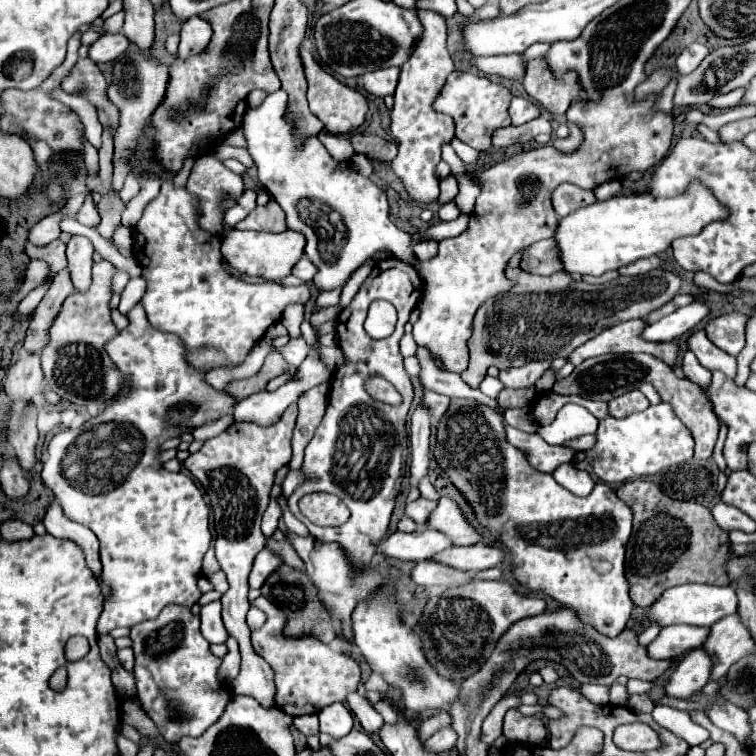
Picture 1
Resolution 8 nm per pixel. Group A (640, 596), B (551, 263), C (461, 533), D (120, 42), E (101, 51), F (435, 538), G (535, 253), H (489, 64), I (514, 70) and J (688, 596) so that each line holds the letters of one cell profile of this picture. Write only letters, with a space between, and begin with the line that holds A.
A
B G
C
D E
F
H I
J

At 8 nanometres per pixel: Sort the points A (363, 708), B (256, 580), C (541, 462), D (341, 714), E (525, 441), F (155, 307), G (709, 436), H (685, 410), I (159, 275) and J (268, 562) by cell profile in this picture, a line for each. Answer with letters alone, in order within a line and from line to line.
A
B J
C E
D
F I
G H

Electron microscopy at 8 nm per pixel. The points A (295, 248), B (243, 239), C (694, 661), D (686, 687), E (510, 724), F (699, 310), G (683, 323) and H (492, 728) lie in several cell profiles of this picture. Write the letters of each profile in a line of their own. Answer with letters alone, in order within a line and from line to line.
A B
C D
E
F G
H

